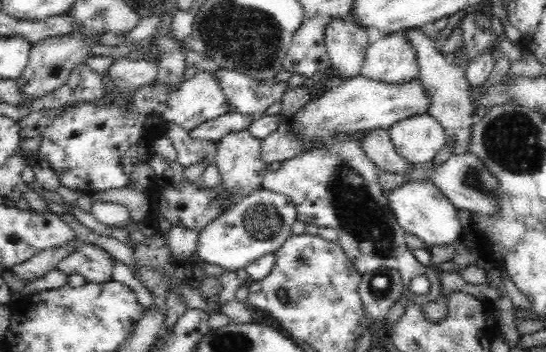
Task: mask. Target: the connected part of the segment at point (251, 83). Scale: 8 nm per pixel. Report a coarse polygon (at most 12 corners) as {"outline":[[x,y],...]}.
{"outline":[[228,68],[213,72],[228,104],[261,117],[291,89],[267,86]]}

